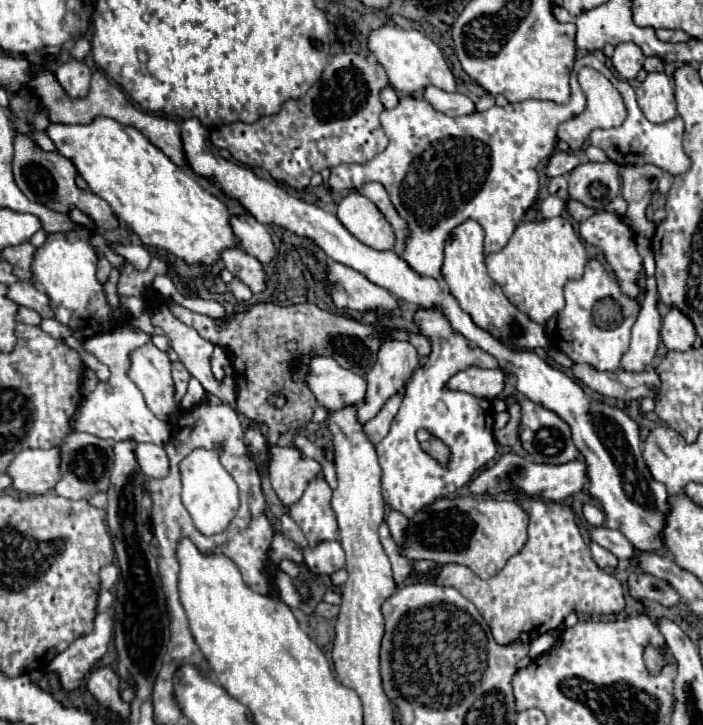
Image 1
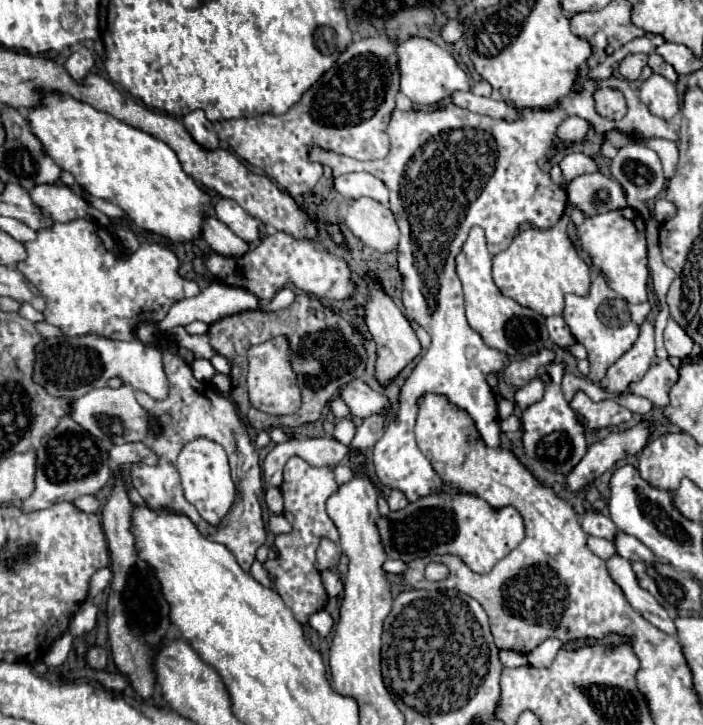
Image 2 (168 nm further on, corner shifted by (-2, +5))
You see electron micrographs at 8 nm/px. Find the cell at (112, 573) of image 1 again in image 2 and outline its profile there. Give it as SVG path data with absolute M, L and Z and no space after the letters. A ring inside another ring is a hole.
M100 568L100 570L92 576L92 580L90 580L90 596L96 596L96 594L102 592L104 588L108 588L110 580L112 580L110 568Z

